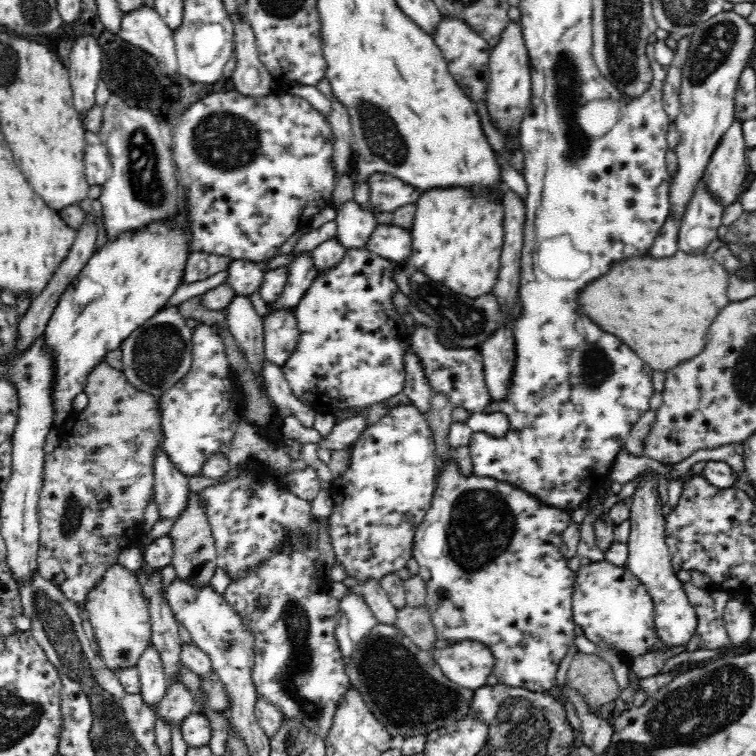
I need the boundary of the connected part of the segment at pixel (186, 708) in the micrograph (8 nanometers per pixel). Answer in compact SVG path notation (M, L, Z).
M179 674L176 681L170 682L164 698L157 706L157 718L168 726L181 728L182 722L196 712L195 701L189 690L180 684Z

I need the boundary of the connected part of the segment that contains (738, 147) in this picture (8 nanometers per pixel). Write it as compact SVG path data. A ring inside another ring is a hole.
M735 121L728 128L718 147L712 153L701 182L712 199L726 208L739 201L740 186L746 180L747 150L742 123Z

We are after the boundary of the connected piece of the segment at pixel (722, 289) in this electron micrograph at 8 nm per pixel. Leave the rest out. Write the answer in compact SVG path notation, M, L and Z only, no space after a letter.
M676 251L670 258L651 258L645 255L612 266L612 274L604 274L604 278L596 279L579 295L578 303L586 310L594 322L598 322L606 332L618 336L626 346L650 368L666 373L679 364L694 358L708 345L710 326L716 316L727 304L728 282L732 274L706 252L702 254L686 254Z

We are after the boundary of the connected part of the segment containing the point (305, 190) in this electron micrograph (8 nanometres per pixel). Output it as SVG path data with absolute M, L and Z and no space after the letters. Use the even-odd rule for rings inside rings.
M218 91L194 102L180 116L171 119L168 132L170 132L171 151L174 152L173 161L177 169L179 185L183 191L181 205L185 214L182 215L184 219L187 219L187 234L191 238L187 247L190 253L206 252L206 254L229 256L233 260L246 259L260 264L262 259L272 259L274 256L281 254L282 244L286 244L296 231L311 220L315 213L332 206L334 186L338 181L338 176L335 176L332 164L335 136L332 133L329 121L320 116L318 111L314 110L314 107L304 98L299 98L290 92L276 92L268 97L256 99L238 95L235 91L226 93Z

